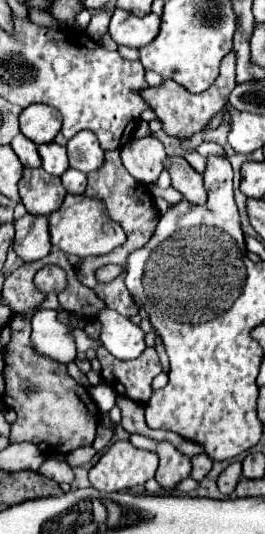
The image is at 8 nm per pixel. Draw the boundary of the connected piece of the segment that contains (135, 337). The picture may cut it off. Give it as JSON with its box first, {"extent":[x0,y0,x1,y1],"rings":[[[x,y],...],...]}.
{"extent":[97,307,147,359],"rings":[[[103,307],[103,311],[97,315],[97,321],[101,323],[101,345],[117,359],[135,359],[147,347],[141,327],[133,325],[117,311]]]}

